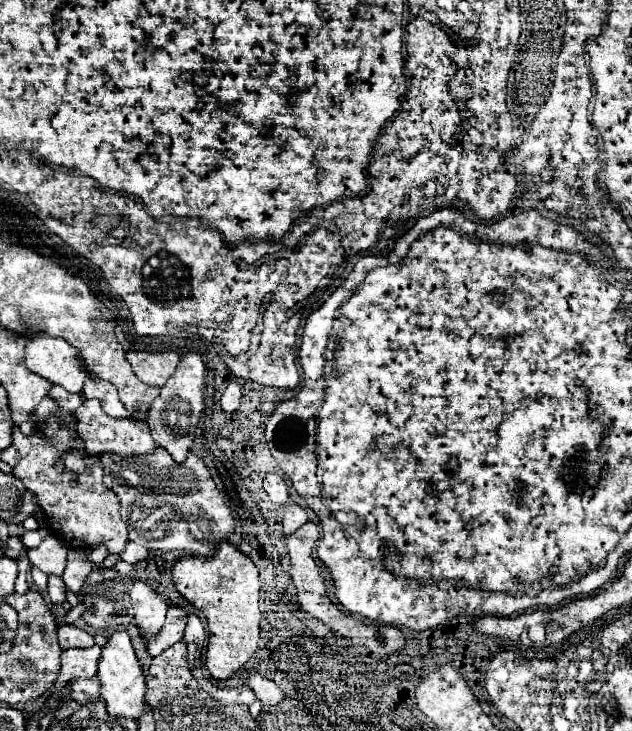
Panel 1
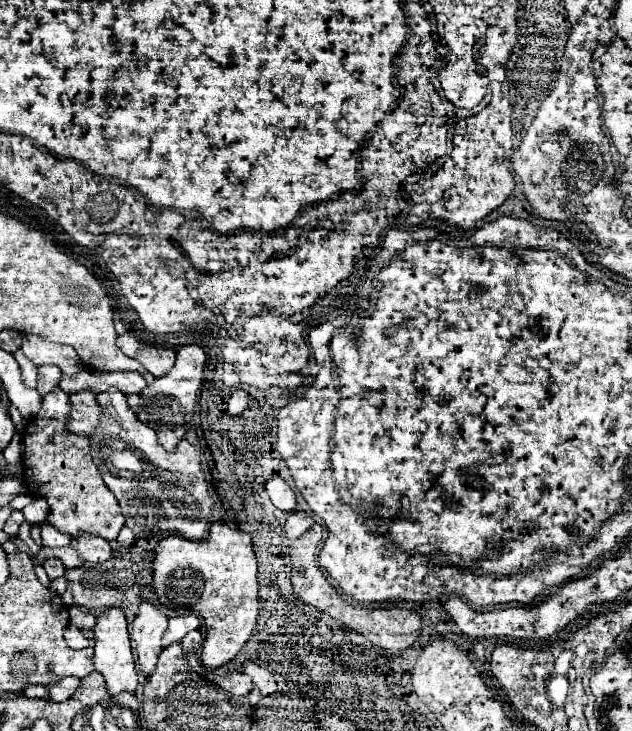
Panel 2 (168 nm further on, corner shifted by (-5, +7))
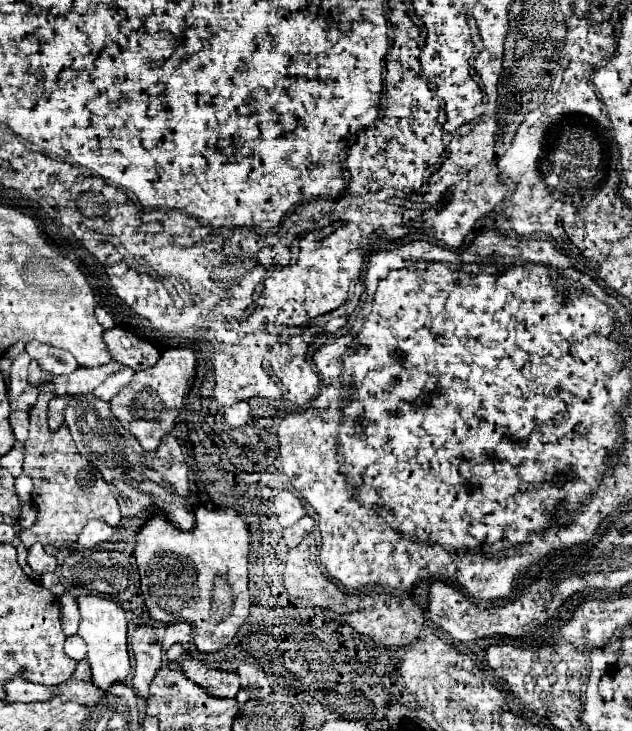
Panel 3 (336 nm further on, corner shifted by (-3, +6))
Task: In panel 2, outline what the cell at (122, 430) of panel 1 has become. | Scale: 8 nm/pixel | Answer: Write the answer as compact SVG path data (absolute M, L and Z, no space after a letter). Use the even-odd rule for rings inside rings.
M80 391L70 397L72 411L68 415L68 431L90 435L100 419L100 405L96 403L96 395L92 391Z

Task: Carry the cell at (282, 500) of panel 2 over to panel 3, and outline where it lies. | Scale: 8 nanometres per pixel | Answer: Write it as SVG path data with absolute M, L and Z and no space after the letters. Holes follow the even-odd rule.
M282 490L278 496L274 496L274 508L276 508L278 522L282 526L290 526L290 524L294 524L298 518L302 518L306 514L306 510L302 508L300 498L296 498L288 490Z

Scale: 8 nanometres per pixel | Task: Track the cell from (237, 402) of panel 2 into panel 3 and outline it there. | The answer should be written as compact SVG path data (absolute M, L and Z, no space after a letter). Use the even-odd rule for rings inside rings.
M240 400L238 404L232 404L224 410L223 416L225 421L233 428L238 428L242 424L246 424L250 414L250 406L246 400Z

